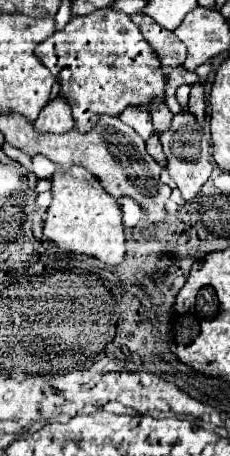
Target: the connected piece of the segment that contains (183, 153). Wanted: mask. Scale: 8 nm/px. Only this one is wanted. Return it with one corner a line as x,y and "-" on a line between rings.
180,111
172,117
170,127
166,131
162,131
160,141
162,141
164,153
166,153
166,161
168,161
166,167
170,171
170,177
174,179
176,187
180,189
180,193
186,201
194,199
214,169
212,157
208,155
208,135
204,131
204,125
198,123
196,117
190,115
190,111

